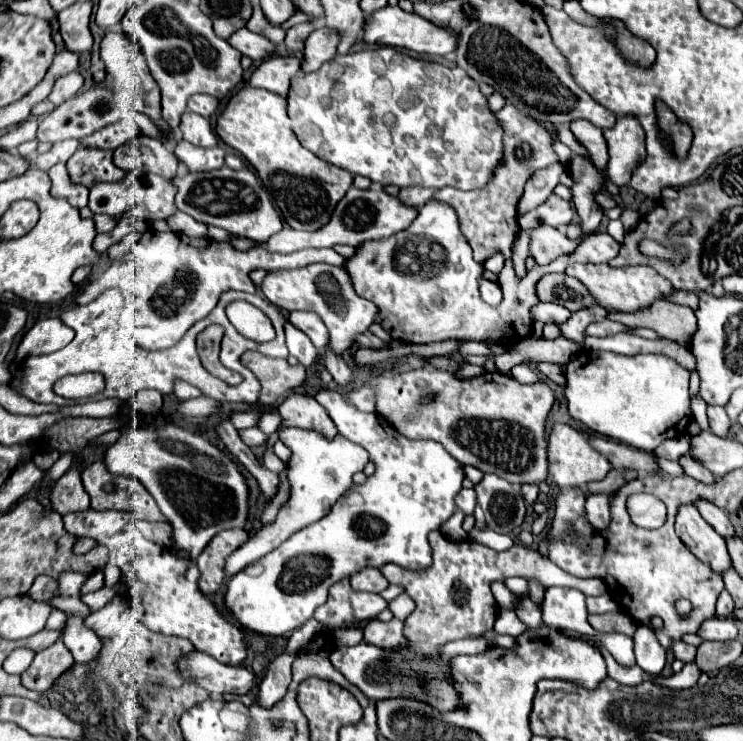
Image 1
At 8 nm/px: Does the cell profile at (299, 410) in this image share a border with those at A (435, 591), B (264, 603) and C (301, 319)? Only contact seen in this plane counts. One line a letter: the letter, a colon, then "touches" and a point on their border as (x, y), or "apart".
A: apart
B: touches (326, 413)
C: apart

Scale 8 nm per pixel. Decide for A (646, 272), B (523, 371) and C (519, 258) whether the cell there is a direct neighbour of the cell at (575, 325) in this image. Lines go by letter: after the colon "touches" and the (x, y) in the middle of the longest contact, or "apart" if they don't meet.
A: touches (602, 307)
B: apart
C: apart

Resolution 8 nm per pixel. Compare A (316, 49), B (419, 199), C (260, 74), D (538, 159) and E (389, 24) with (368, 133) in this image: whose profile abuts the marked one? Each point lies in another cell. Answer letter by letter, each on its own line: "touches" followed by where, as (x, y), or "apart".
A: touches (320, 66)
B: touches (419, 185)
C: touches (290, 82)
D: touches (494, 168)
E: touches (388, 46)

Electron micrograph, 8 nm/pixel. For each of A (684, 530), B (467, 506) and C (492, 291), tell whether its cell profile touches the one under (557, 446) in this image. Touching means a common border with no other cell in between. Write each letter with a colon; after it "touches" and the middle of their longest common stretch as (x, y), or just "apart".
A: apart
B: apart
C: apart

